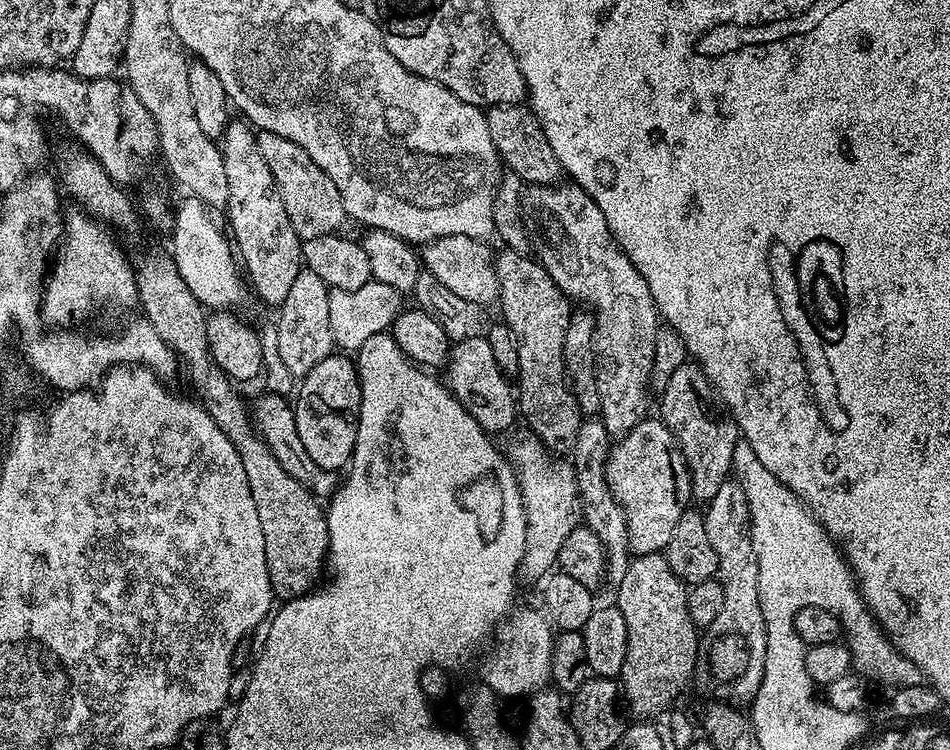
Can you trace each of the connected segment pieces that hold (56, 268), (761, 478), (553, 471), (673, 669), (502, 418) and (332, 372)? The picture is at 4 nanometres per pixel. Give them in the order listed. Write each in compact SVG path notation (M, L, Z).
M75 210L65 211L62 216L62 235L58 247L54 252L54 259L50 264L42 289L39 315L56 330L68 330L73 326L80 326L83 320L91 318L95 308L104 308L109 304L112 308L137 307L136 298L136 268L128 261L128 256L116 245L111 231L99 220L93 220L87 212Z
M742 438L734 446L732 472L748 499L748 533L752 539L754 554L758 558L758 598L768 634L774 638L786 638L797 650L802 650L806 645L797 634L792 619L796 617L798 610L802 610L802 606L825 608L840 619L843 639L852 651L852 662L859 675L869 681L877 680L880 684L892 684L891 686L896 688L925 683L922 670L918 670L914 662L910 662L893 646L888 635L880 628L880 623L872 617L867 602L856 586L856 577L853 576L852 569L849 568L836 541L828 535L820 521L809 512L803 502L786 485L778 482L778 478L774 478L774 474L770 474L770 470L766 470L762 462L758 462L758 454L754 454L748 440Z
M523 430L506 447L508 463L516 470L516 483L520 486L524 513L526 514L526 550L524 557L520 559L519 575L528 580L543 581L557 567L556 559L558 550L562 548L562 542L566 540L566 534L570 530L581 527L582 513L580 511L580 491L576 481L576 470L567 459L552 460L548 464L548 452L539 435L531 430Z
M661 553L646 554L629 559L626 574L622 574L622 582L615 585L615 607L622 612L626 622L625 661L618 675L622 685L622 696L626 708L636 718L656 718L663 708L668 708L680 696L680 691L693 679L696 671L696 649L698 647L698 630L694 622L690 622L688 609L688 588L670 570L670 562Z
M469 334L462 340L451 345L448 363L446 365L448 391L455 396L456 401L471 414L489 434L504 432L515 420L518 420L518 396L510 385L509 377L498 366L494 359L494 350L490 350L487 335Z
M325 354L322 362L299 381L299 390L300 397L294 400L294 411L298 438L302 438L306 454L310 454L310 458L327 472L339 473L347 469L360 421L360 375L356 373L355 363L344 354Z

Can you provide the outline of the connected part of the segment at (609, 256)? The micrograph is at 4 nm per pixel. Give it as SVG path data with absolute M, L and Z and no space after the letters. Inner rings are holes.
M557 182L554 184L533 184L525 187L522 192L522 207L524 209L524 226L528 230L531 243L537 244L536 252L534 248L535 259L540 261L540 265L554 278L554 282L561 290L567 294L569 300L579 302L581 300L583 307L596 315L596 334L594 337L594 347L596 350L596 381L598 382L598 402L600 403L599 419L604 421L609 437L619 438L629 432L634 426L638 426L641 420L649 415L648 412L648 392L650 393L650 381L652 379L652 363L654 362L654 350L656 349L656 333L662 327L662 321L656 311L656 303L650 294L650 286L646 286L646 280L642 274L630 262L630 258L620 249L620 243L612 237L610 226L606 226L606 218L602 210L582 189L571 182Z

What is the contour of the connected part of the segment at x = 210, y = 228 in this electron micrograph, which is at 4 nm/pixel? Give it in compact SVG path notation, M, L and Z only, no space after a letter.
M195 198L186 199L181 202L180 209L177 207L174 212L170 229L171 258L178 266L178 274L182 274L182 282L190 286L190 294L194 294L199 304L208 310L232 310L235 304L243 302L244 288L246 292L246 280L234 259L233 245L229 237L225 233L224 237L219 226L207 216L209 213L204 204Z

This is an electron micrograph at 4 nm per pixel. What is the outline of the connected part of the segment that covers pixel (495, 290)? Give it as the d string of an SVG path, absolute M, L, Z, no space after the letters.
M450 234L423 245L419 249L418 255L422 261L423 271L429 272L434 278L438 278L451 293L458 294L458 297L464 299L469 306L476 306L476 304L495 305L500 299L500 283L496 273L493 249L488 249L486 245L487 243L474 238L466 238L462 234Z

